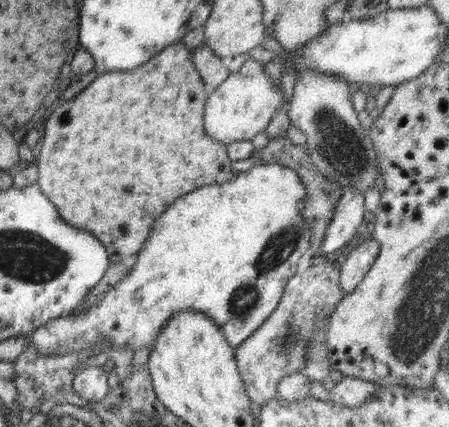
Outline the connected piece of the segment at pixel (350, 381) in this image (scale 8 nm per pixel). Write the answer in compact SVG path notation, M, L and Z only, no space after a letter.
M344 377L328 391L330 400L337 405L358 407L376 393L378 385L354 377Z

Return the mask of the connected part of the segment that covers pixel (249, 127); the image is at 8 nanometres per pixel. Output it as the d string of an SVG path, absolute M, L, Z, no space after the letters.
M250 59L236 74L230 73L221 86L209 90L203 126L212 140L227 145L239 140L252 140L256 134L266 130L276 110L287 100L282 89L277 91L264 71L262 64Z

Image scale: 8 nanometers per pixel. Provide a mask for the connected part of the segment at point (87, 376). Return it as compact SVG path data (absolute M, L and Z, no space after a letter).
M102 366L82 369L73 378L73 389L78 396L90 402L100 402L108 394L108 373Z

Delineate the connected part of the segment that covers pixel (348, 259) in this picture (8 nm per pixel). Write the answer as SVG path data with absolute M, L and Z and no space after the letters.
M370 237L346 251L339 265L340 290L350 294L362 282L379 253L379 242Z

